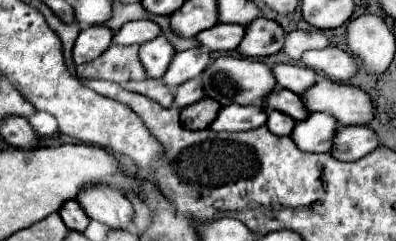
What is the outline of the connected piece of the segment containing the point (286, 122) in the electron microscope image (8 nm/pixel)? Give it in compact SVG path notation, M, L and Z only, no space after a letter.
M274 110L274 112L270 112L266 126L276 136L290 136L292 130L294 130L294 126L296 126L296 122L288 114L282 114L282 112Z

